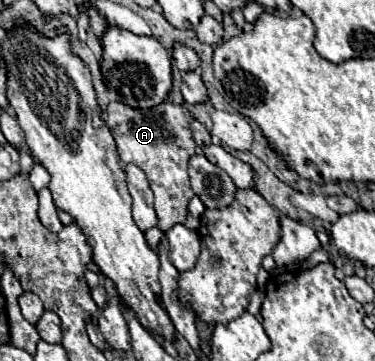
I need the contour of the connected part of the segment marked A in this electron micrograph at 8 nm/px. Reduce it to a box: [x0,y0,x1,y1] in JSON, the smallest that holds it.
[106,101,194,233]

